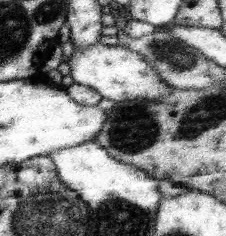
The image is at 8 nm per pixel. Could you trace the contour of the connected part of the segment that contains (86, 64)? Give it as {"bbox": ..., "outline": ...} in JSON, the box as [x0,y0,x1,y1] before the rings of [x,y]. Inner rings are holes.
{"bbox":[70,42,171,102],"outline":[[[97,42],[86,48],[75,48],[70,61],[70,73],[74,83],[80,84],[102,95],[112,102],[124,100],[160,100],[170,95],[171,87],[164,84],[163,78],[152,63],[142,54],[126,48],[122,44],[106,45]]]}

